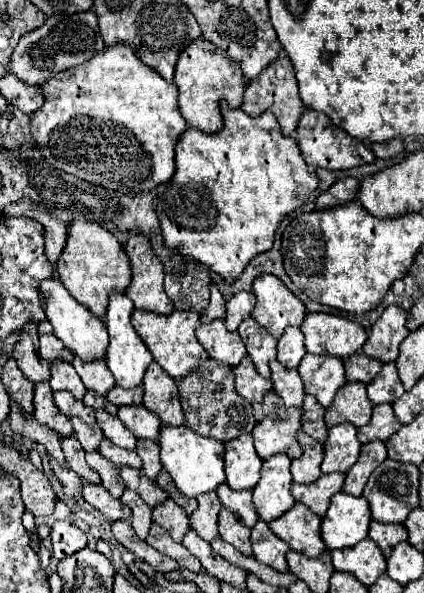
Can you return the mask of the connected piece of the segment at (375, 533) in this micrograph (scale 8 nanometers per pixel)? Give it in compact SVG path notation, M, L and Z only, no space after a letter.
M371 520L369 536L379 546L383 556L387 558L391 554L393 546L407 538L407 530L403 530L403 524L381 524L381 522Z

